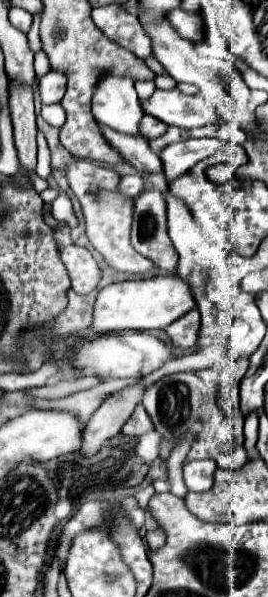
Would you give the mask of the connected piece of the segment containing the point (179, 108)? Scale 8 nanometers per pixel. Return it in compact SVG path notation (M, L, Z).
M155 89L155 93L149 99L141 101L141 109L143 113L161 119L167 125L177 125L183 129L203 127L219 119L217 111L201 105L199 95L187 97L177 89Z

